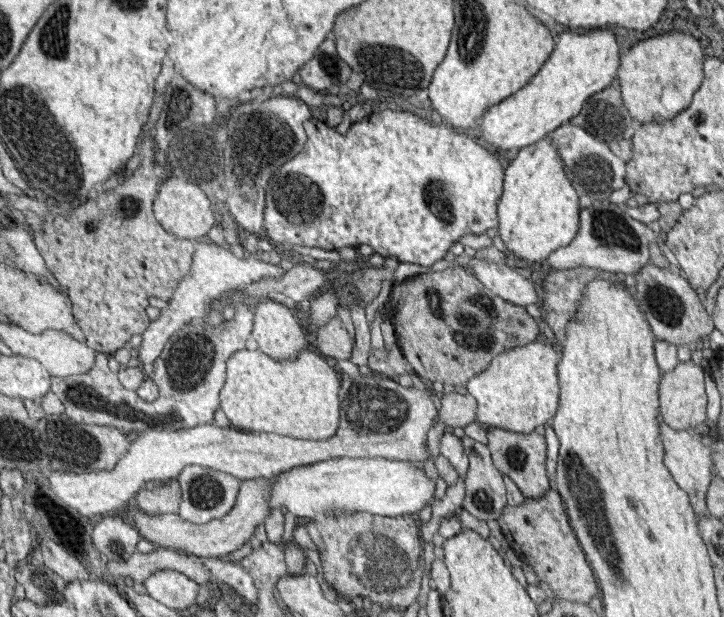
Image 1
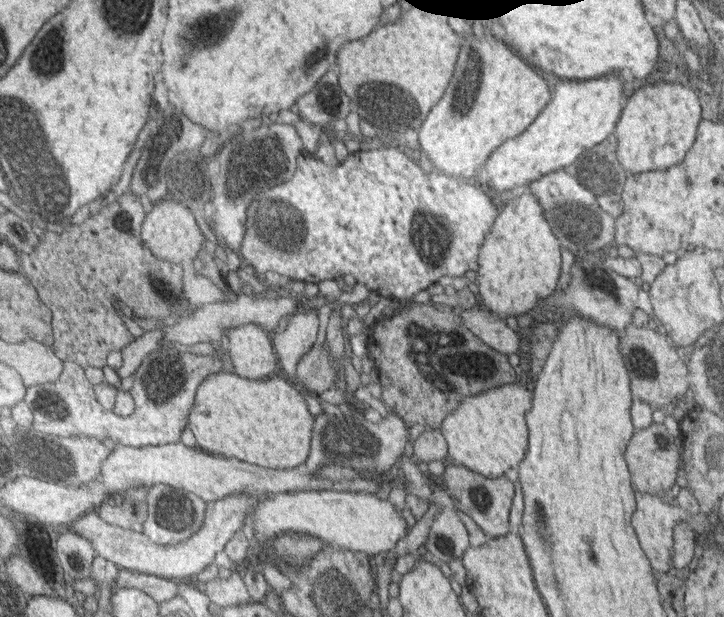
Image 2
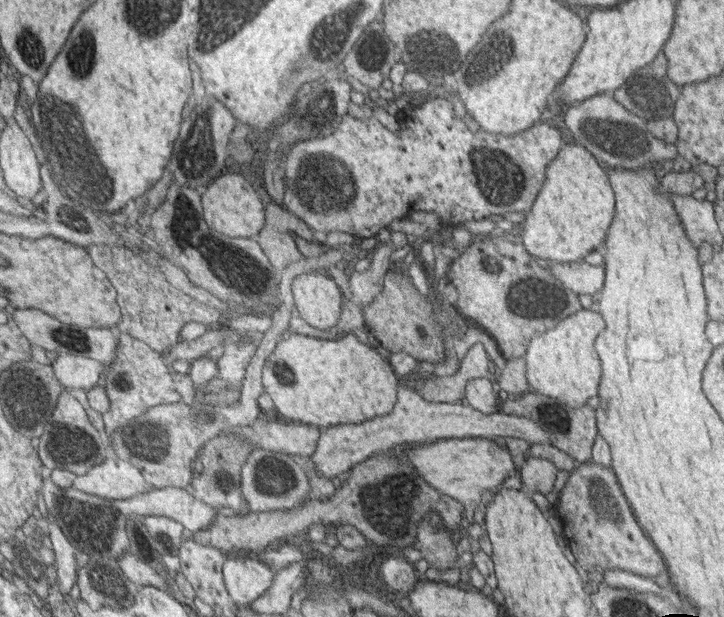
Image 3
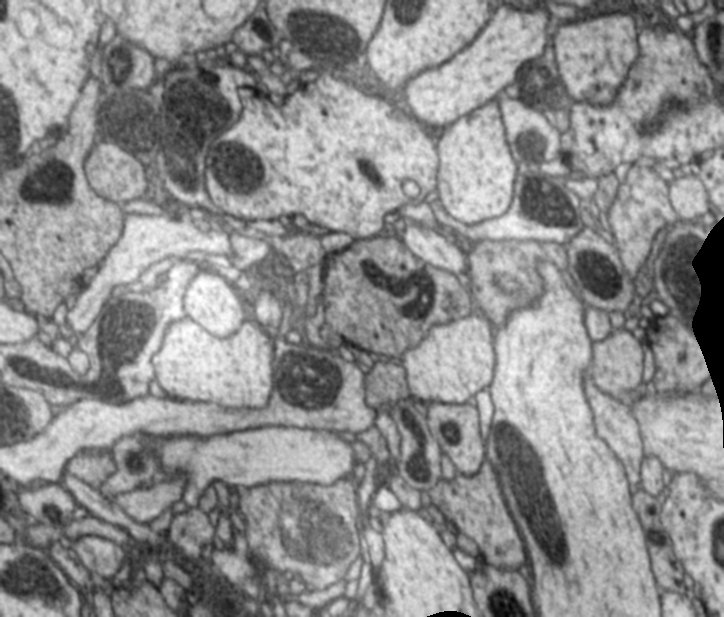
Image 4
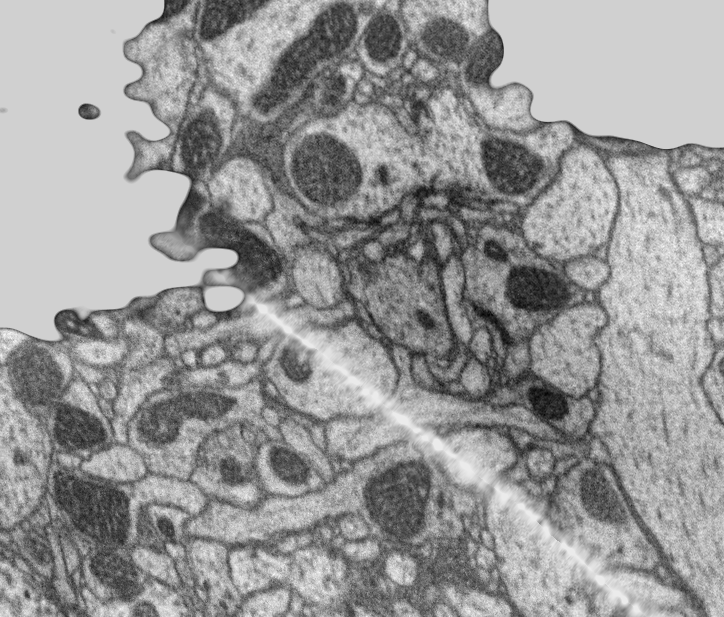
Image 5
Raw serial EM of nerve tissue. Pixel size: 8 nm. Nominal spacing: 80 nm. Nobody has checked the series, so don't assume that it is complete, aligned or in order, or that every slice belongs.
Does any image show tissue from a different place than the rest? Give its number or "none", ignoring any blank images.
none

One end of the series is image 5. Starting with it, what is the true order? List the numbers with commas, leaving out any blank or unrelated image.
5, 3, 2, 1, 4

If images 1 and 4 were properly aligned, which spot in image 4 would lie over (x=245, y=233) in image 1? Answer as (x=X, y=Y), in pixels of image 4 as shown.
(x=183, y=203)

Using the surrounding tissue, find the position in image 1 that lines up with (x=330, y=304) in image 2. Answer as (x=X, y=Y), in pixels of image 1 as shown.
(x=353, y=273)

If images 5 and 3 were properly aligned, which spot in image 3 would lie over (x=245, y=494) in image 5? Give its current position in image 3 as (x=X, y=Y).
(x=243, y=506)

